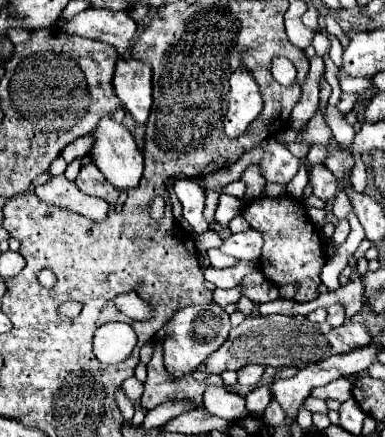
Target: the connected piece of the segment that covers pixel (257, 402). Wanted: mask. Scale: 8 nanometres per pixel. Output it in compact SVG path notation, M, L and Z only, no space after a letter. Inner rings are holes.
M258 386L246 396L246 406L250 412L262 412L270 400L272 400L272 394L268 386Z

